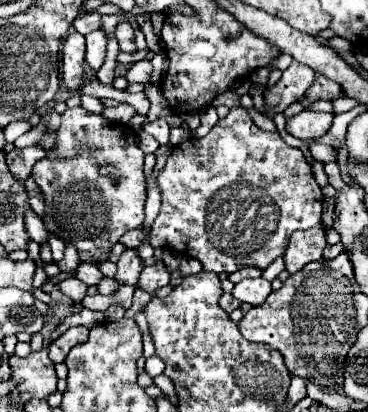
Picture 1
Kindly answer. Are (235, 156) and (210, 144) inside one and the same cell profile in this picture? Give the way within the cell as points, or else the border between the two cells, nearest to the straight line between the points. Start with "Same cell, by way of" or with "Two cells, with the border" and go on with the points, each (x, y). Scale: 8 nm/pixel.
Same cell, by way of (224, 145)

